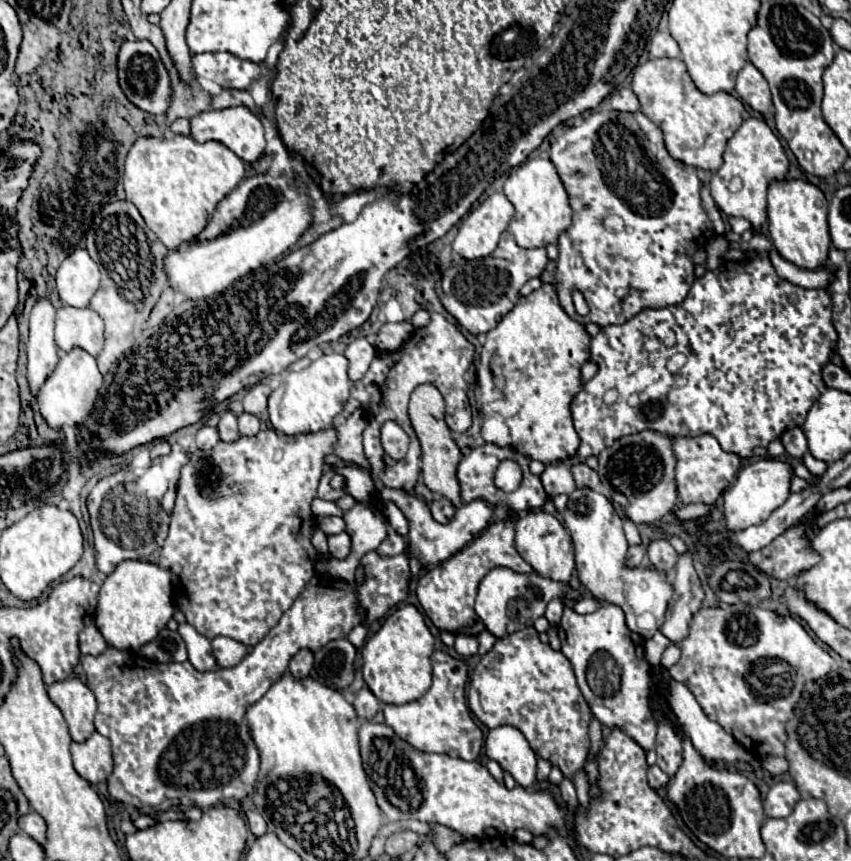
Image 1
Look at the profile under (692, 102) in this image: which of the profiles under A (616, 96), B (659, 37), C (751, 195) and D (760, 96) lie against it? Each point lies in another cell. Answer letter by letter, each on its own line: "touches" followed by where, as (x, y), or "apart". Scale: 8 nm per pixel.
A: touches (635, 96)
B: touches (664, 56)
C: touches (726, 144)
D: touches (739, 99)

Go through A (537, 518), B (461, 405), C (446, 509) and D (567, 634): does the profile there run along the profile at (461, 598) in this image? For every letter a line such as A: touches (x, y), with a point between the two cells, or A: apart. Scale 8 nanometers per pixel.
A: touches (517, 549)
B: apart
C: apart
D: apart

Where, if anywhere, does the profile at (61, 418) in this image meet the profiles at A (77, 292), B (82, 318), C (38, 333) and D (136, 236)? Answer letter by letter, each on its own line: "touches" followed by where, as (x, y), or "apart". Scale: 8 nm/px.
A: apart
B: touches (81, 348)
C: touches (50, 373)
D: touches (97, 366)

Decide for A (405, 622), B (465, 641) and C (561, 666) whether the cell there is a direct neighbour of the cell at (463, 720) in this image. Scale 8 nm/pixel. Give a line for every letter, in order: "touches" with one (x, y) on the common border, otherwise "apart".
A: touches (425, 691)
B: touches (457, 655)
C: touches (466, 698)

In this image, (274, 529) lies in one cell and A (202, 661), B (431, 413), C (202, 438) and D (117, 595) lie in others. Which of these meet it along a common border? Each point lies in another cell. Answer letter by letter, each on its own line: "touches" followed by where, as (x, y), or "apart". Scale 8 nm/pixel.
A: touches (197, 630)
B: apart
C: touches (210, 448)
D: touches (171, 583)

